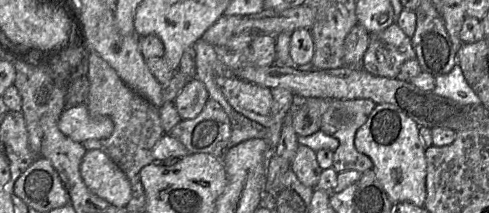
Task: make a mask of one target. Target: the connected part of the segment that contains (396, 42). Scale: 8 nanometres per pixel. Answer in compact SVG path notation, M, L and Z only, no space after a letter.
M393 23L380 32L370 34L361 68L375 76L397 78L401 65L413 58L416 58L416 53L412 47L411 38L403 32L398 24Z

